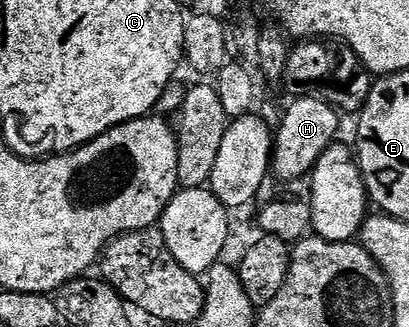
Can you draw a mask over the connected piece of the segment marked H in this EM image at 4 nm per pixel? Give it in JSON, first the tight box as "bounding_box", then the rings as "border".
{"bounding_box":[271,96,340,180],"border":[[[300,96],[290,101],[287,113],[282,113],[277,127],[273,132],[273,147],[271,149],[271,165],[273,172],[283,180],[299,180],[308,175],[311,169],[325,154],[330,144],[336,143],[339,132],[340,113],[330,104],[314,100],[308,96]]]}

